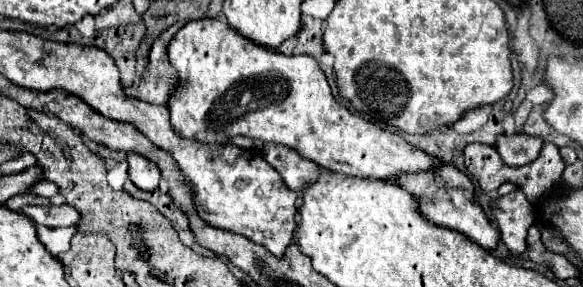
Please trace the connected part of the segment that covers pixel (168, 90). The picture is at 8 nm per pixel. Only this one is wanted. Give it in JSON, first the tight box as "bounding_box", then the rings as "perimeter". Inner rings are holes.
{"bounding_box":[124,25,182,105],"perimeter":[[[182,25],[170,27],[154,41],[152,51],[150,51],[148,69],[140,77],[138,87],[124,89],[127,95],[138,97],[148,103],[156,103],[156,105],[168,103],[168,95],[172,95],[172,91],[180,85],[180,75],[176,75],[176,71],[172,71],[172,65],[168,63],[166,47],[180,27]]]}

